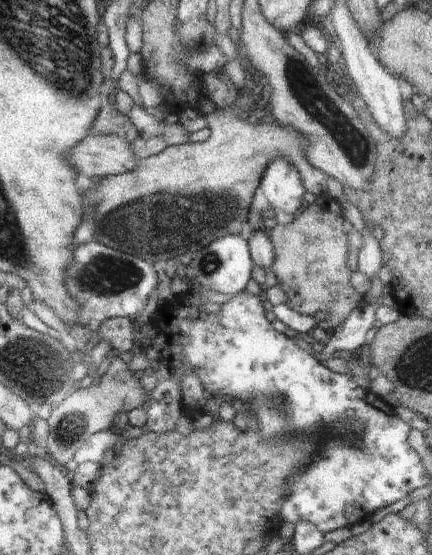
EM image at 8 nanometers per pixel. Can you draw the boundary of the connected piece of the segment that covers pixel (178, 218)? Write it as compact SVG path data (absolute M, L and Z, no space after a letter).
M217 108L205 115L205 119L211 129L211 136L204 142L167 146L162 152L142 159L134 172L94 180L88 190L81 192L85 207L92 207L95 214L95 235L92 241L148 262L165 262L170 258L187 261L197 250L208 246L214 239L246 231L254 191L270 160L278 156L284 156L294 168L298 168L306 191L312 192L316 197L327 193L326 180L329 176L306 160L306 144L302 136L296 134L296 130L292 130L290 126L282 128L276 122L244 122L241 117L234 116L231 109Z

